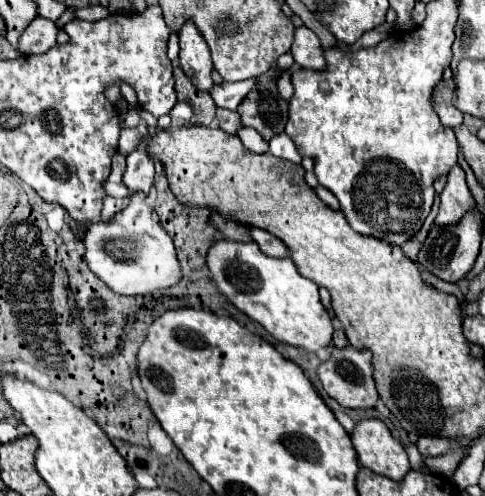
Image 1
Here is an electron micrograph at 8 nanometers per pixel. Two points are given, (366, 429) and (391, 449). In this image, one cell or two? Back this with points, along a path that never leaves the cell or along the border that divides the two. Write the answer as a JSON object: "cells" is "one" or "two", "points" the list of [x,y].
{"cells":"one","points":[[385,433]]}

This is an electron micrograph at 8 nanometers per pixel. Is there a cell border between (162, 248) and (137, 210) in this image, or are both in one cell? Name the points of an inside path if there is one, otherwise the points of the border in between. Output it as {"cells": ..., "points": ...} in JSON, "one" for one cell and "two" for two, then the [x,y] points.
{"cells":"one","points":[[143,240],[127,223]]}

